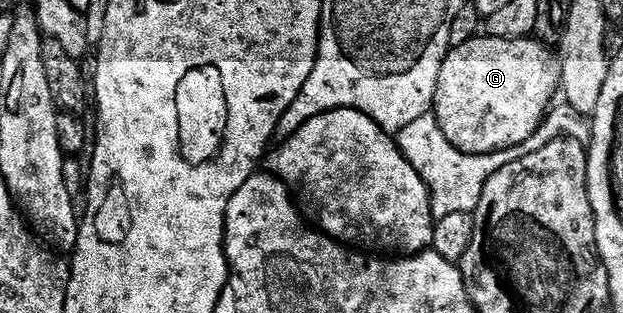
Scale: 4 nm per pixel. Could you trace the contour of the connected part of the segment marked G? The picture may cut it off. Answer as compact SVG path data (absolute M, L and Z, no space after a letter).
M478 35L461 45L452 46L445 56L445 62L441 64L439 71L431 112L443 135L447 135L447 139L459 151L471 155L498 153L531 138L546 118L554 100L553 92L556 94L558 89L558 58L550 46L528 37L499 39Z

